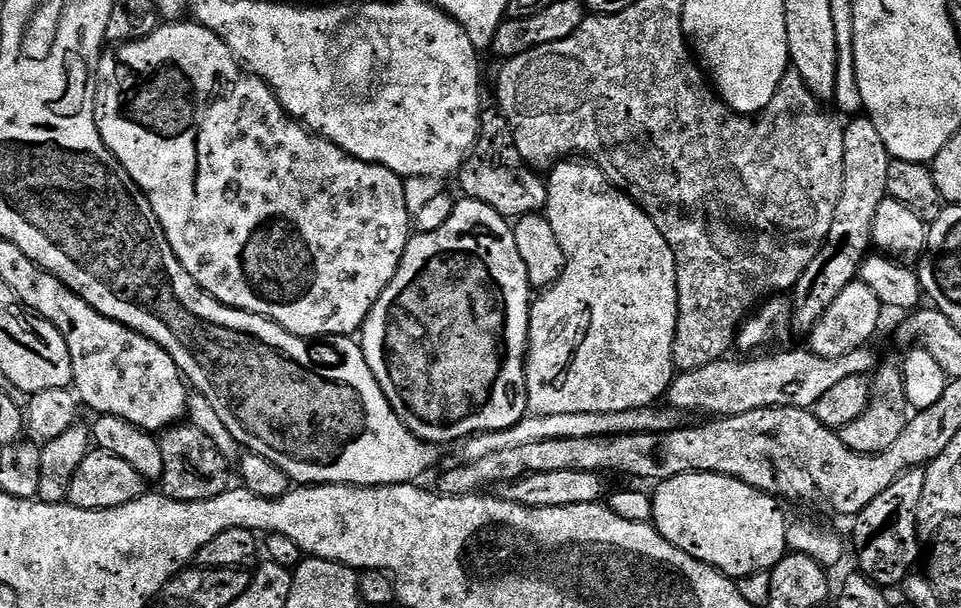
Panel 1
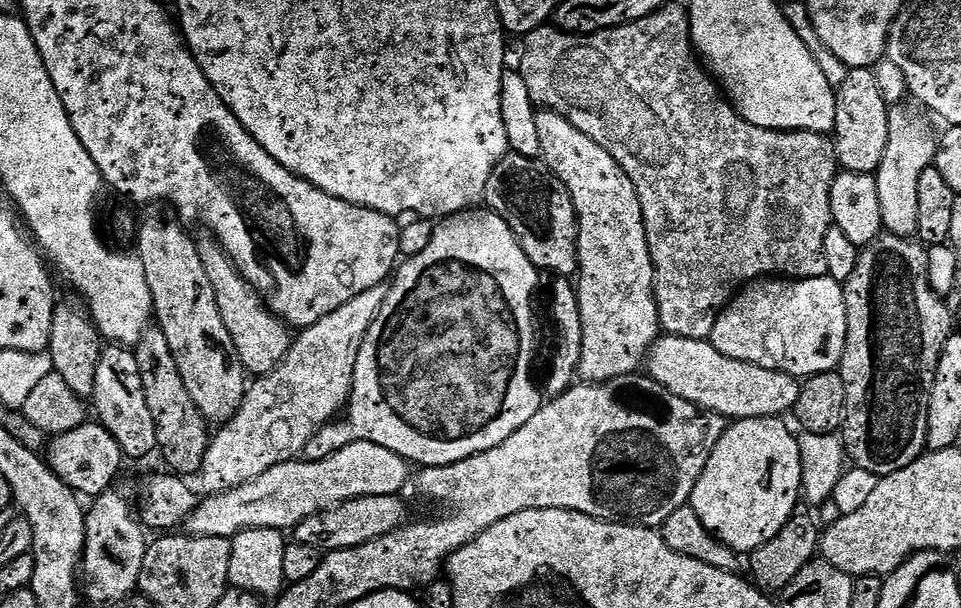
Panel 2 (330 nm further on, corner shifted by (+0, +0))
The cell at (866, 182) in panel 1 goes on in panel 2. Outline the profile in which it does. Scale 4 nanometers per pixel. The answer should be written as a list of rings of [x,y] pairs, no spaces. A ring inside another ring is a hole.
[[[853,68],[846,82],[836,89],[836,130],[834,143],[839,167],[846,172],[875,174],[880,169],[886,142],[890,142],[890,103],[880,89],[880,80],[871,68]]]

